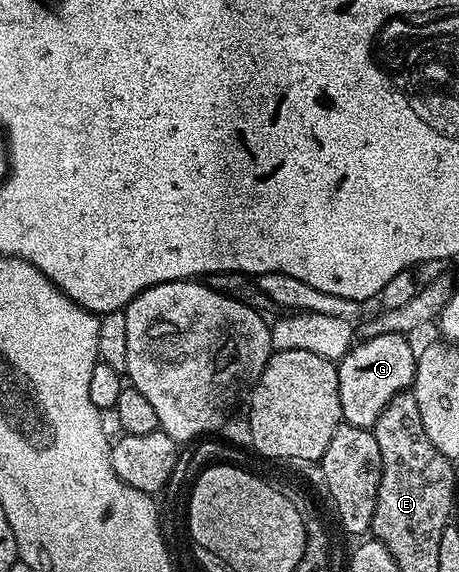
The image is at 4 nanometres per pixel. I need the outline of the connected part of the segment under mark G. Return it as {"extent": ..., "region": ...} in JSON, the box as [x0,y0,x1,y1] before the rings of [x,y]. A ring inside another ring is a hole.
{"extent":[337,333,418,430],"region":[[[401,333],[376,335],[359,340],[337,362],[340,407],[343,422],[352,427],[373,430],[376,419],[398,393],[413,386],[414,372],[418,366],[416,349],[410,346],[411,338]]]}

